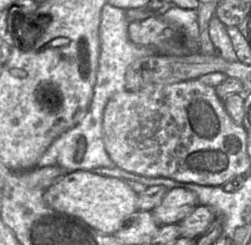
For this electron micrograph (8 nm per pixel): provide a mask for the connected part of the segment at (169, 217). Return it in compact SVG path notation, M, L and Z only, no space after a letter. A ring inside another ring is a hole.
M173 188L167 192L161 204L151 213L155 223L161 227L179 223L198 205L200 203L195 192L185 188Z

